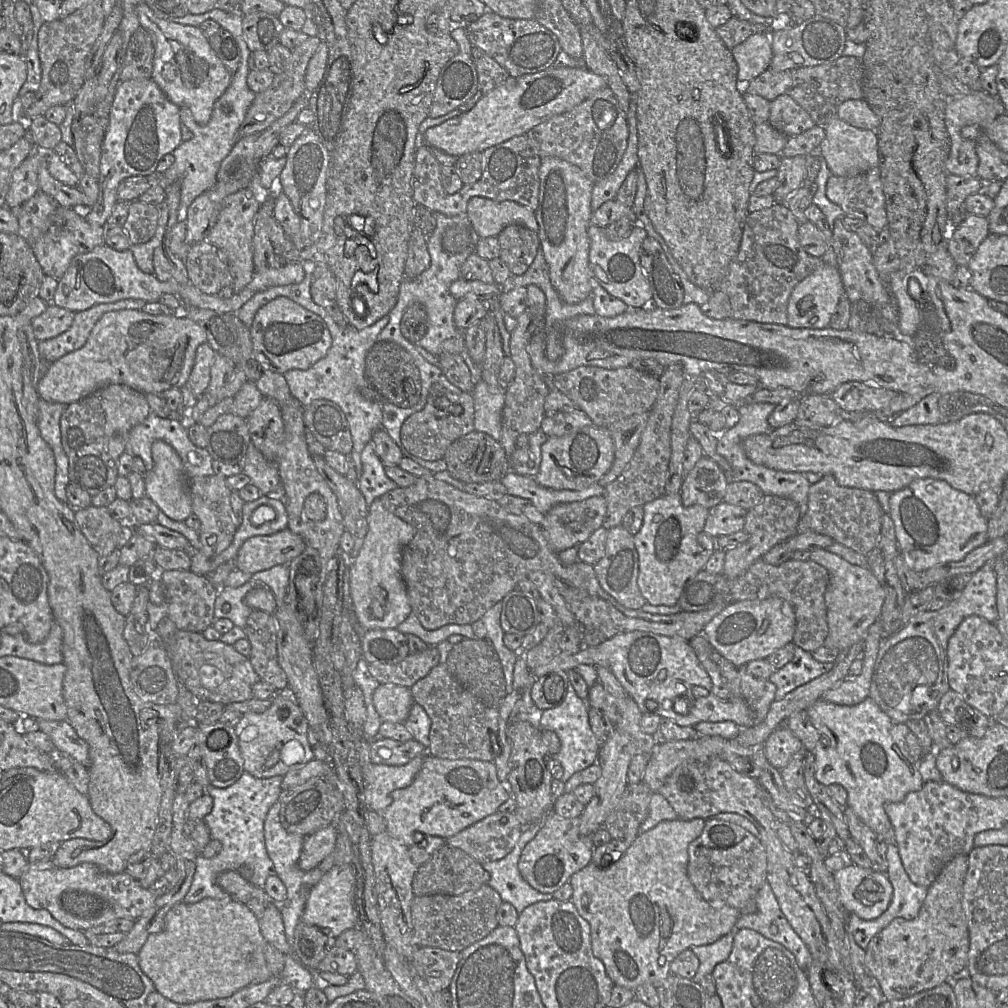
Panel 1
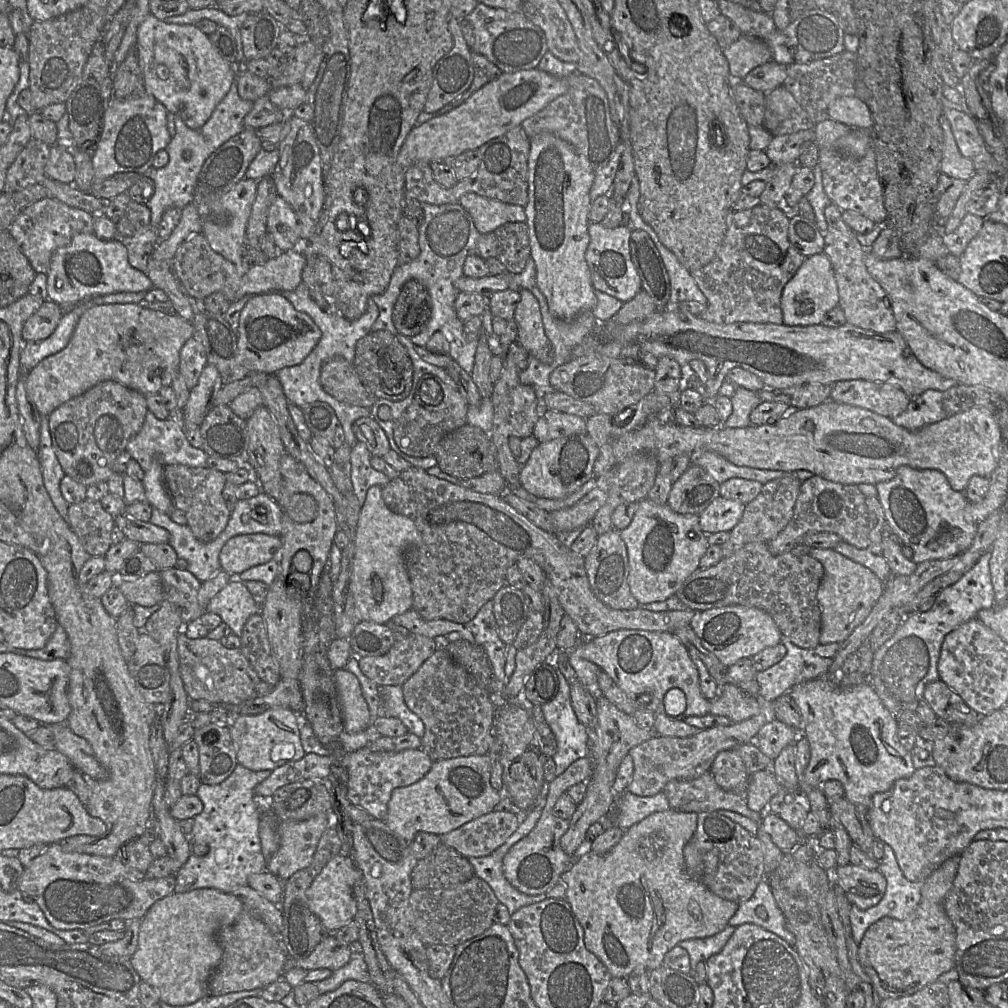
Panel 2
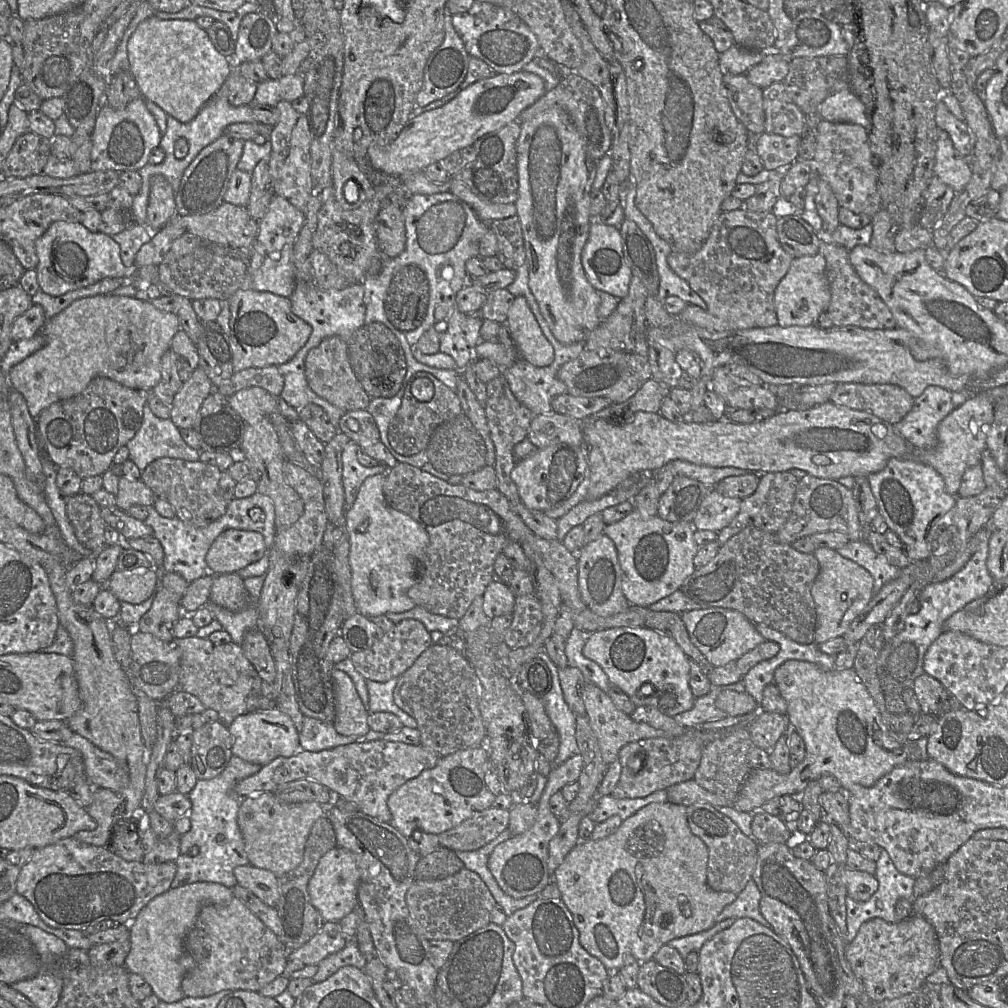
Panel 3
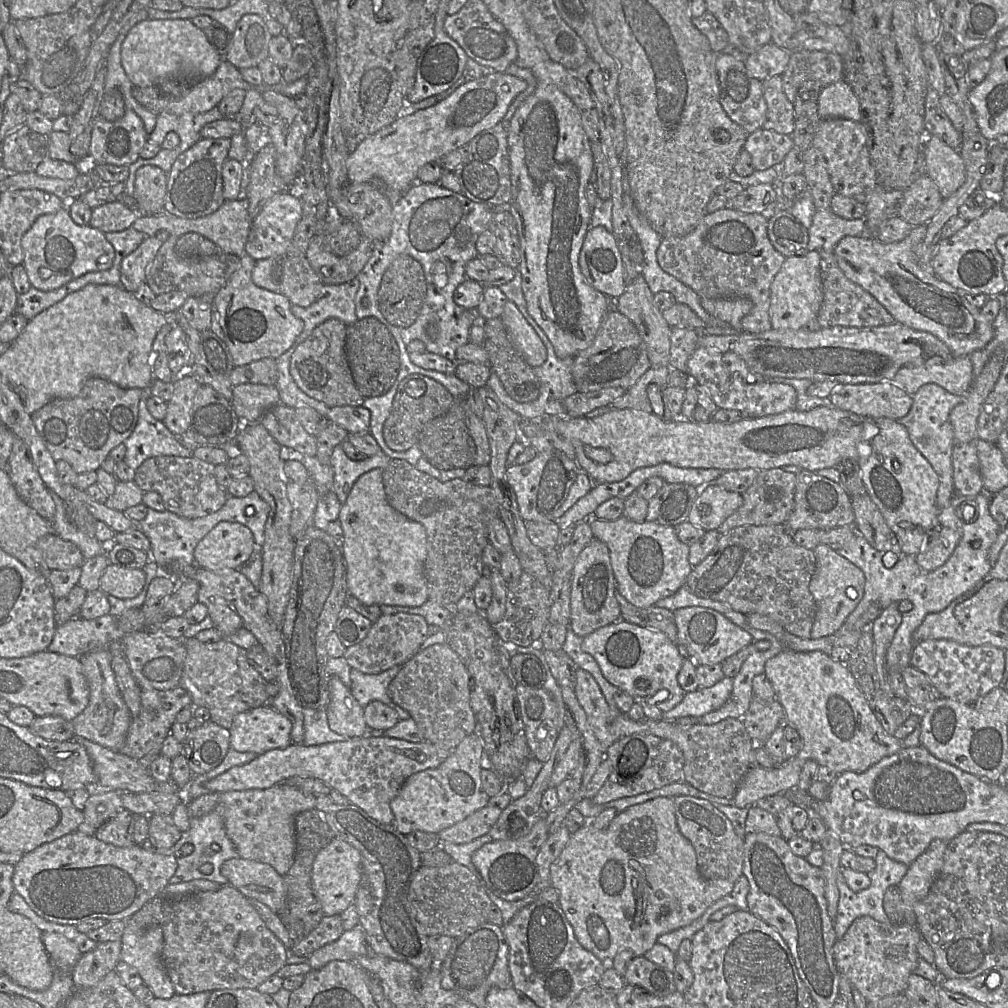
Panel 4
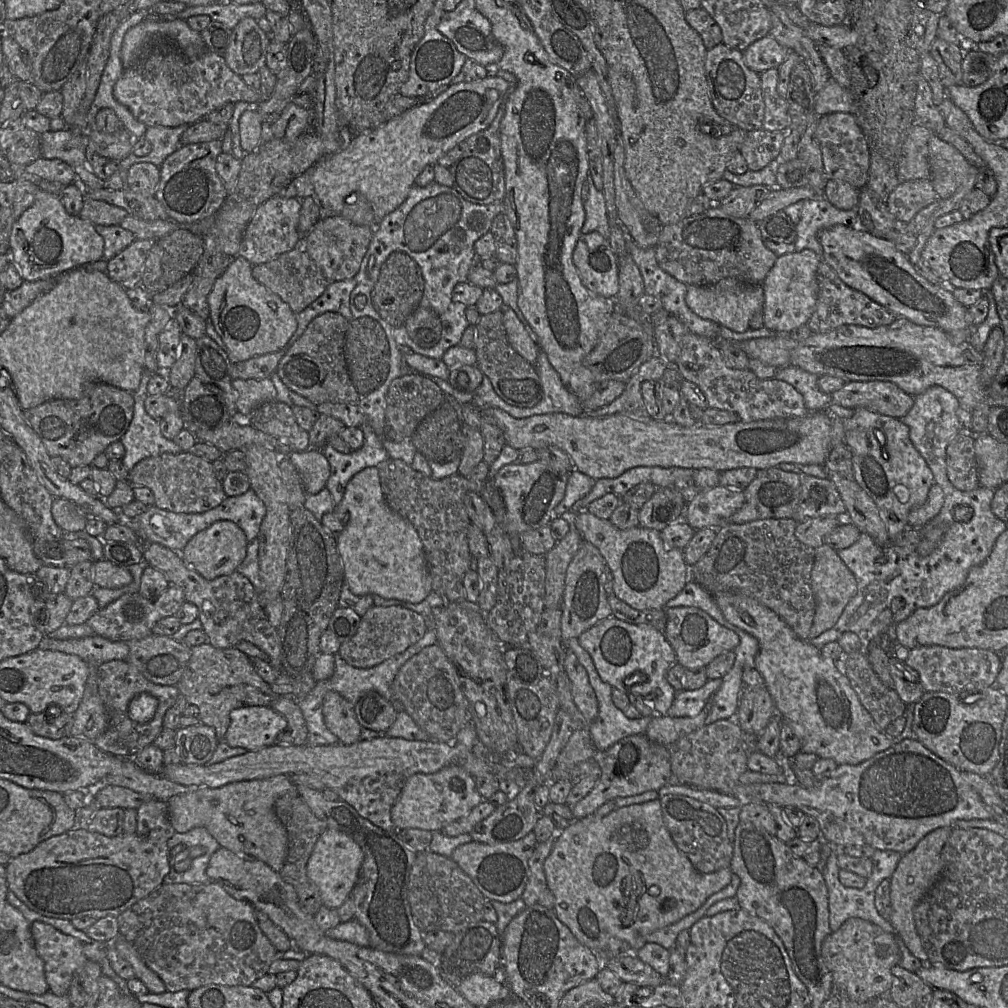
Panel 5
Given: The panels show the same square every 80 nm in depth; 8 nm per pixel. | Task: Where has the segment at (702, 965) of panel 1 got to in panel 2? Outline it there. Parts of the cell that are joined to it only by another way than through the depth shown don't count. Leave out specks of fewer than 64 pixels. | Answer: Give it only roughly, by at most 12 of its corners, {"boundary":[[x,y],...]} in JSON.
{"boundary":[[727,925],[713,936],[684,940],[691,969],[719,953],[734,931]]}

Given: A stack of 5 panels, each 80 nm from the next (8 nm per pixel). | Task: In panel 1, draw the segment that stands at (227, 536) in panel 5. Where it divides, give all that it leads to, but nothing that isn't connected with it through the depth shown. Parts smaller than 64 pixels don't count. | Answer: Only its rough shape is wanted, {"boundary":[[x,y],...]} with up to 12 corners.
{"boundary":[[288,528],[248,538],[236,569],[254,574],[286,565],[306,549]]}

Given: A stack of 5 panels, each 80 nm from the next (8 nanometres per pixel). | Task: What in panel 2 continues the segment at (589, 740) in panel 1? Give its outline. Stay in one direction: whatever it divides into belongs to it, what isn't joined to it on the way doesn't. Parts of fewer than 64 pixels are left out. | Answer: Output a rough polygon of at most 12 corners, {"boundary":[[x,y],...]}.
{"boundary":[[570,684],[559,692],[541,709],[557,741],[559,775],[591,755],[591,731],[578,720]]}

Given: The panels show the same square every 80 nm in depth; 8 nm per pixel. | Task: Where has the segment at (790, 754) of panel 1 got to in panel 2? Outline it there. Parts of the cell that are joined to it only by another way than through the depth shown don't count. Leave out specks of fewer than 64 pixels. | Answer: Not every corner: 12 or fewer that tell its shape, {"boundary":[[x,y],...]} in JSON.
{"boundary":[[775,719],[753,743],[774,760],[799,733]]}

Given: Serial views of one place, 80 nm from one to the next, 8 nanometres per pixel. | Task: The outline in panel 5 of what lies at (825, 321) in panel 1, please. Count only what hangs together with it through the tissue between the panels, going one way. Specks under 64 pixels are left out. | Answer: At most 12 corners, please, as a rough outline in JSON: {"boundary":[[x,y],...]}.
{"boundary":[[778,256],[761,286],[764,327],[789,333],[818,298],[820,258]]}

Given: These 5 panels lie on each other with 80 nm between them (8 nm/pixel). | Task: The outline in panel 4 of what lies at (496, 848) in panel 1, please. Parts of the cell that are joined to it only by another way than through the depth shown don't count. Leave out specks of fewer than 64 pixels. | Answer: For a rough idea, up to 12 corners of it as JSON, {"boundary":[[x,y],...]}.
{"boundary":[[487,805],[438,833],[466,844],[489,832],[502,809]]}

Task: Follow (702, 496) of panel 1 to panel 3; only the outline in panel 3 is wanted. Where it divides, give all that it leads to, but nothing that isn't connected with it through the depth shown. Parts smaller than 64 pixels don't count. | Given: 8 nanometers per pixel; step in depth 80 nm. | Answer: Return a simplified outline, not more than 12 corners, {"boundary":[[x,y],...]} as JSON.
{"boundary":[[676,476],[661,494],[656,515],[692,522],[714,487]]}

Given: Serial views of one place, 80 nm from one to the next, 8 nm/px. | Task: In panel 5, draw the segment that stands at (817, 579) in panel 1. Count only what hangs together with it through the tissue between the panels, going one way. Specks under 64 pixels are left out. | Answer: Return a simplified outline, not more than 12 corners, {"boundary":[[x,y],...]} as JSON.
{"boundary":[[796,521],[725,523],[691,580],[775,612],[802,640],[815,549]]}

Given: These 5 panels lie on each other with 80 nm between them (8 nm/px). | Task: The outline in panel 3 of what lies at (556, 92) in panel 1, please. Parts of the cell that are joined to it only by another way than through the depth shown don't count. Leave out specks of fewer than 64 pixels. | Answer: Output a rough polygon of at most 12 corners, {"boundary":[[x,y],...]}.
{"boundary":[[524,70],[412,117],[374,169],[399,178],[516,121],[546,91]]}

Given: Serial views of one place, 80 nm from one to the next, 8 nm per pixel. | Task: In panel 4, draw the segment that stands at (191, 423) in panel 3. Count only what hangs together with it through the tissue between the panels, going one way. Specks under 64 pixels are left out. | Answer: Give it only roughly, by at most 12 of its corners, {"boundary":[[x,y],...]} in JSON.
{"boundary":[[176,376],[163,422],[179,436],[190,429],[193,399],[202,382]]}

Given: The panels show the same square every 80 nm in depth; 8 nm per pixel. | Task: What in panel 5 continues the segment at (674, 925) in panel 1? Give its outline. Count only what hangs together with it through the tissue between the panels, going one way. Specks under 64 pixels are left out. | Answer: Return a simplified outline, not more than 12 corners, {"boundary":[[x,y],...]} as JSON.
{"boundary":[[659,799],[575,819],[544,862],[596,953],[637,951],[732,880],[697,871]]}

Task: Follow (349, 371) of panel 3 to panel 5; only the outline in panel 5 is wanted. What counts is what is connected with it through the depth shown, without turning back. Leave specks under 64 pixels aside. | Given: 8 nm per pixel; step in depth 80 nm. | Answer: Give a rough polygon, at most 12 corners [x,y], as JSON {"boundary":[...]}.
{"boundary":[[315,317],[277,365],[315,405],[357,404],[344,356],[348,322]]}

